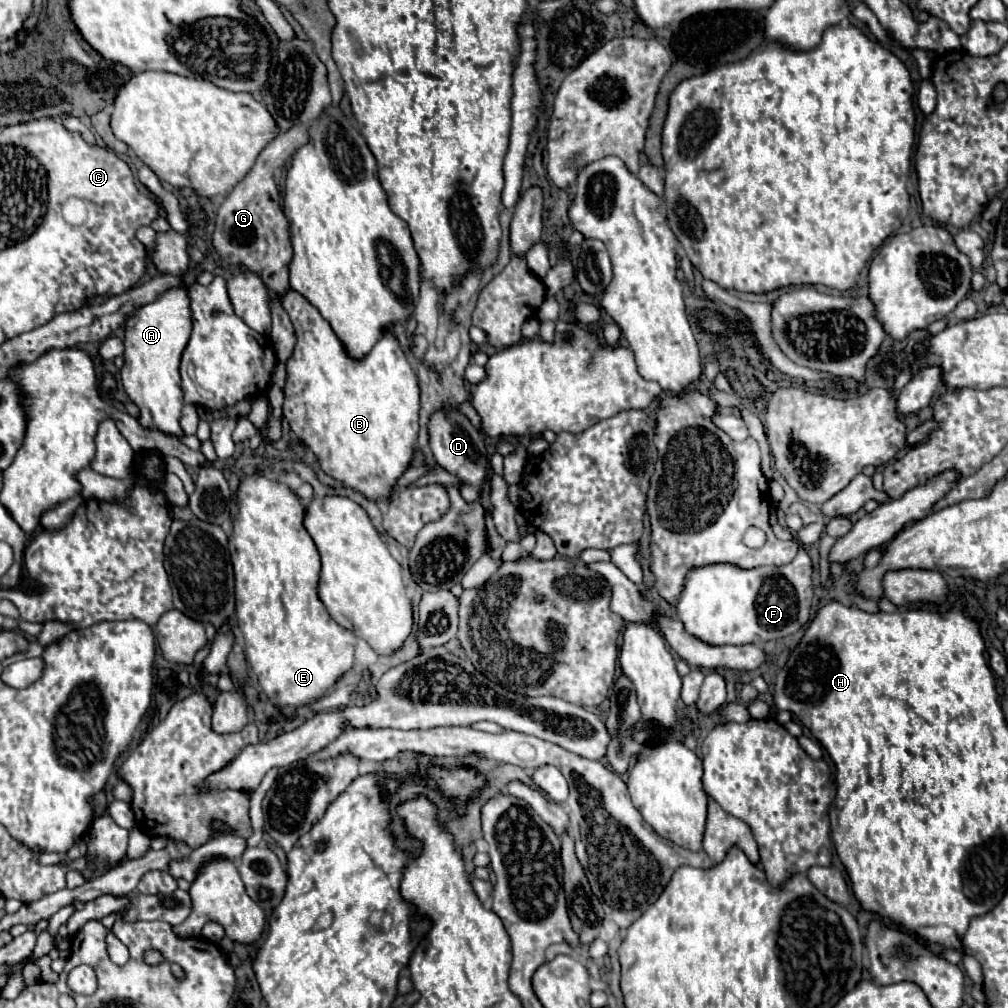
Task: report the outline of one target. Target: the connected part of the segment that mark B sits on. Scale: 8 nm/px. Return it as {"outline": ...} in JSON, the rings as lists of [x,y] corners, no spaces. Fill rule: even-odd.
{"outline":[[[289,289],[281,303],[295,329],[295,349],[285,363],[287,383],[283,389],[283,415],[291,431],[319,457],[321,469],[329,477],[353,487],[369,499],[389,499],[397,477],[407,469],[413,457],[413,445],[419,433],[419,385],[407,355],[395,355],[395,335],[385,331],[369,355],[353,359],[317,307],[303,295]]]}

